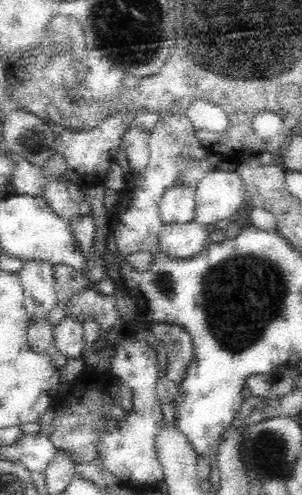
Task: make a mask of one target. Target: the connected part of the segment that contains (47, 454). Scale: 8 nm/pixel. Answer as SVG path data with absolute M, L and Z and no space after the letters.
M48 410L40 418L41 429L36 434L21 434L21 437L9 447L1 448L1 456L24 465L30 472L43 472L60 454L60 450L50 441L52 420L56 418L54 410Z

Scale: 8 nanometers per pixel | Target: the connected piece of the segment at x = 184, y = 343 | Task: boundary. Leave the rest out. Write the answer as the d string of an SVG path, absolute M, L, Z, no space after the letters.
M152 324L154 336L162 342L167 354L167 375L180 384L193 361L193 343L190 334L176 324Z

